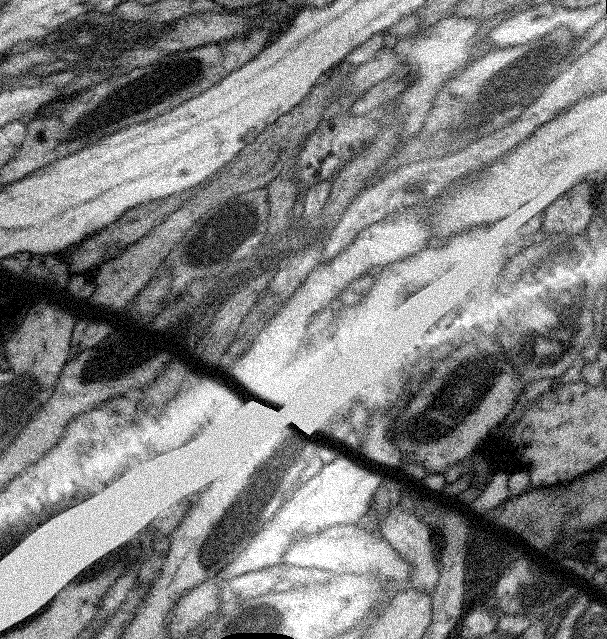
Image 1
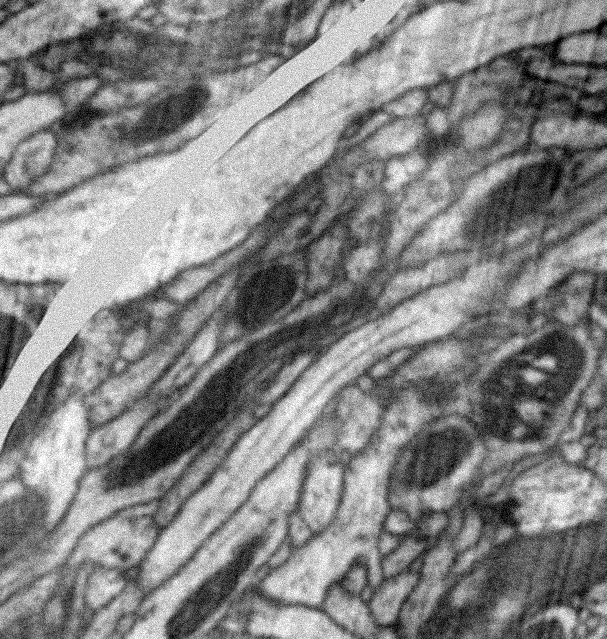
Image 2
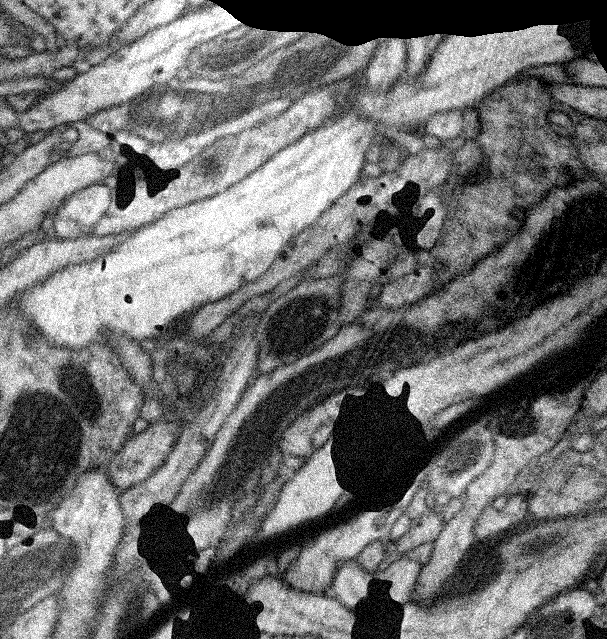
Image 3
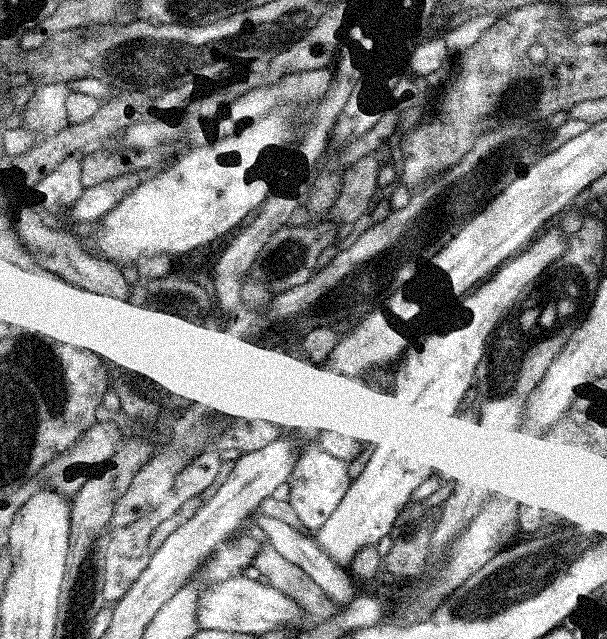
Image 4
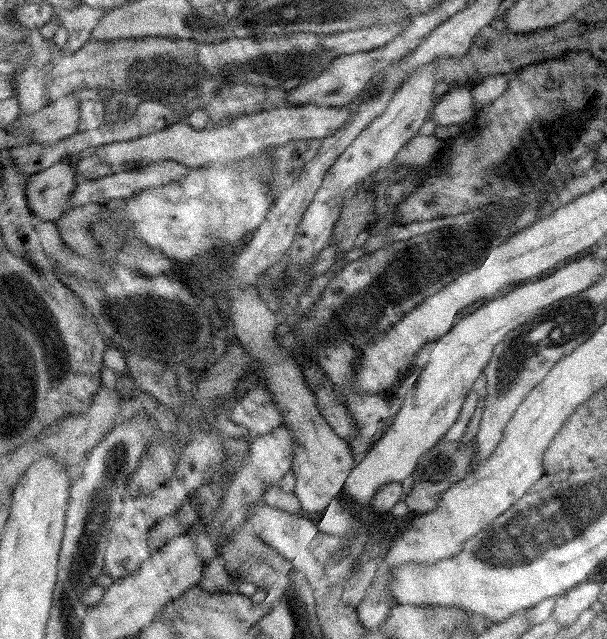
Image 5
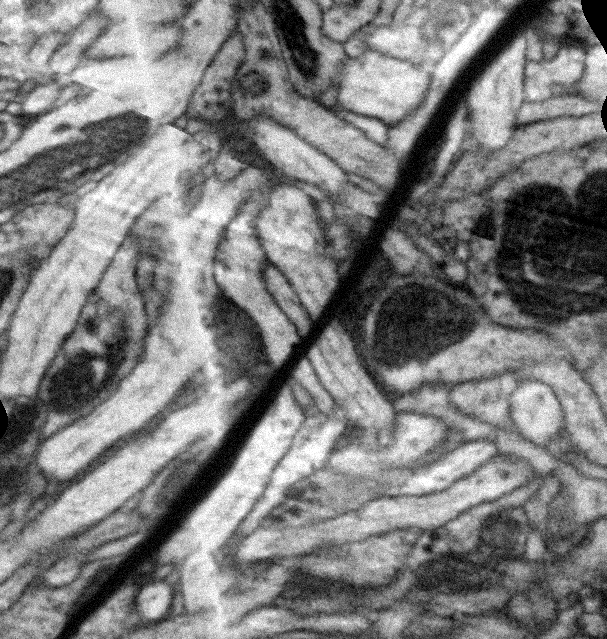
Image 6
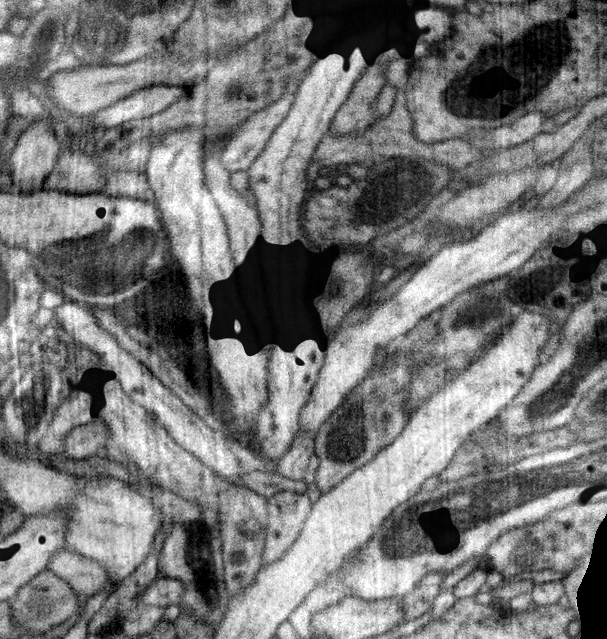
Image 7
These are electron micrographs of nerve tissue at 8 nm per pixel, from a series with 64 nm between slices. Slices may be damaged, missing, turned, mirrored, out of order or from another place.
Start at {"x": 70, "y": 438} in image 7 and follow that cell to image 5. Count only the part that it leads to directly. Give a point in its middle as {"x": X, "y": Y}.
{"x": 184, "y": 520}

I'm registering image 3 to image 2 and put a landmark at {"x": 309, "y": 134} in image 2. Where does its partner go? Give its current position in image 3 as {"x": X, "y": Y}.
{"x": 334, "y": 159}

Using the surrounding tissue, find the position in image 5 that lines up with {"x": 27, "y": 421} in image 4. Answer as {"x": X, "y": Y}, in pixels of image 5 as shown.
{"x": 28, "y": 369}

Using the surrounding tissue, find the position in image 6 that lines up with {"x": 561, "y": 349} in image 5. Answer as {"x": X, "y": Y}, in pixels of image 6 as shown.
{"x": 72, "y": 349}

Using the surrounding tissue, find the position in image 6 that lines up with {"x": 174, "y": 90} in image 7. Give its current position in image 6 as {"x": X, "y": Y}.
{"x": 402, "y": 492}

